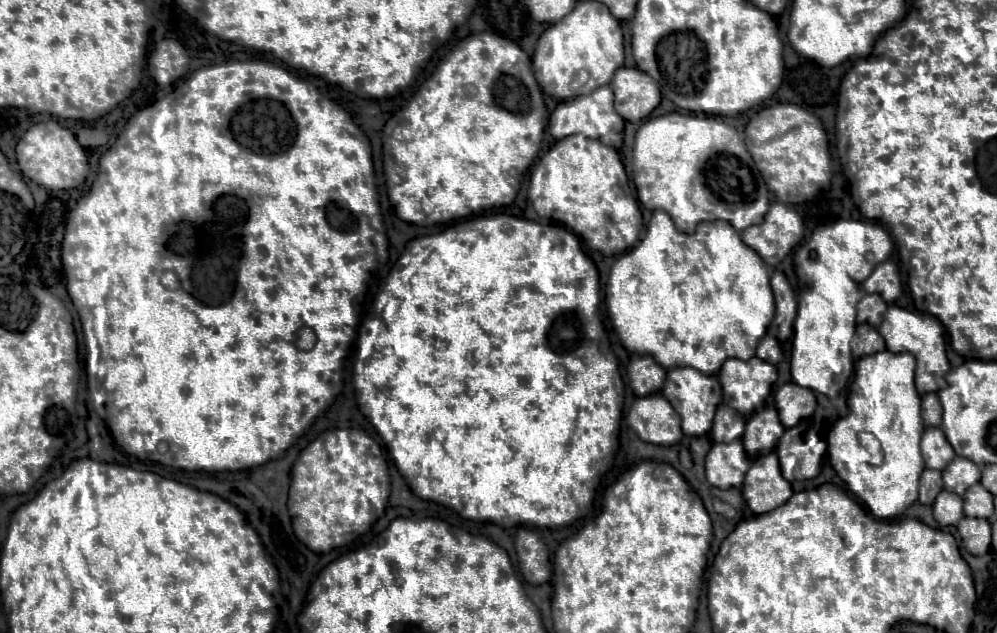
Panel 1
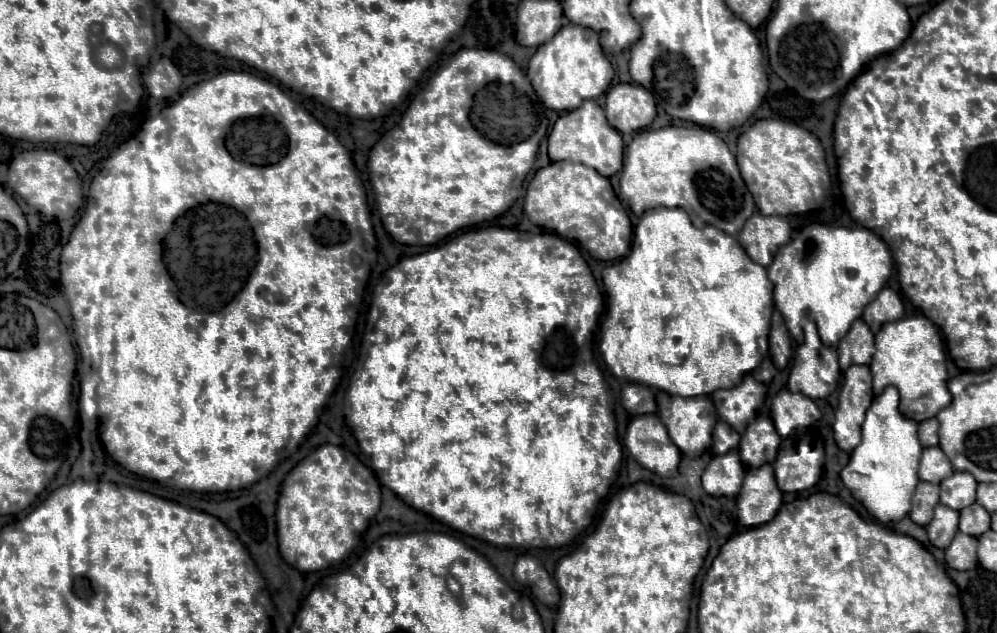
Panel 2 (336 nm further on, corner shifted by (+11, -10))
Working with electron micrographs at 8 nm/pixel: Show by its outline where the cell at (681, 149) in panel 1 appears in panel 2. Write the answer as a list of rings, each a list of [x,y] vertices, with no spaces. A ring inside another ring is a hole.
[[[667,126],[635,134],[627,146],[621,196],[635,216],[659,206],[683,208],[695,226],[713,224],[729,236],[737,236],[745,220],[755,212],[735,156],[719,136],[705,128]]]

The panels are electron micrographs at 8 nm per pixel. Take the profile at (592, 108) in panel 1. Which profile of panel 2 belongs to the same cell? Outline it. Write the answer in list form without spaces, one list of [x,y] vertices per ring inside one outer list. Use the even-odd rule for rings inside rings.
[[[585,100],[577,110],[565,112],[553,124],[553,130],[547,138],[549,144],[549,158],[581,162],[585,166],[595,168],[603,176],[613,176],[623,166],[623,140],[621,134],[611,128],[603,116],[603,108],[595,100]]]

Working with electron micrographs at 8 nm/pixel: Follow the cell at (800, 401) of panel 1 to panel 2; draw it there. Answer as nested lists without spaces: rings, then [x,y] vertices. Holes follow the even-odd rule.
[[[781,390],[773,398],[771,416],[779,436],[787,437],[795,430],[812,427],[813,422],[821,418],[821,410],[809,396],[803,396],[801,392],[793,394],[789,390]]]

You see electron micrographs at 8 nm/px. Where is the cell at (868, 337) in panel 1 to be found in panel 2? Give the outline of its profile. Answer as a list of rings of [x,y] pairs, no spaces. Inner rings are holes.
[[[853,364],[843,372],[843,386],[839,392],[839,406],[835,412],[833,432],[841,450],[851,452],[861,442],[861,424],[865,410],[871,406],[873,388],[871,372],[865,364]]]

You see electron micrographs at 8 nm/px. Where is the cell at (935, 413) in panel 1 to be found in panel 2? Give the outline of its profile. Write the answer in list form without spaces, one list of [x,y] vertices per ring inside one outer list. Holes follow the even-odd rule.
[[[929,418],[919,422],[919,440],[923,446],[937,446],[937,430],[939,422],[937,418]]]

